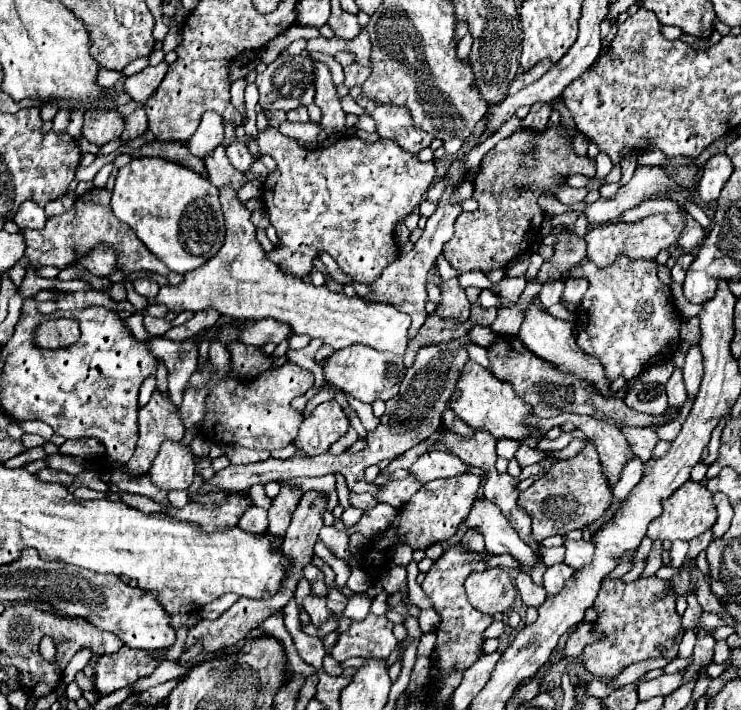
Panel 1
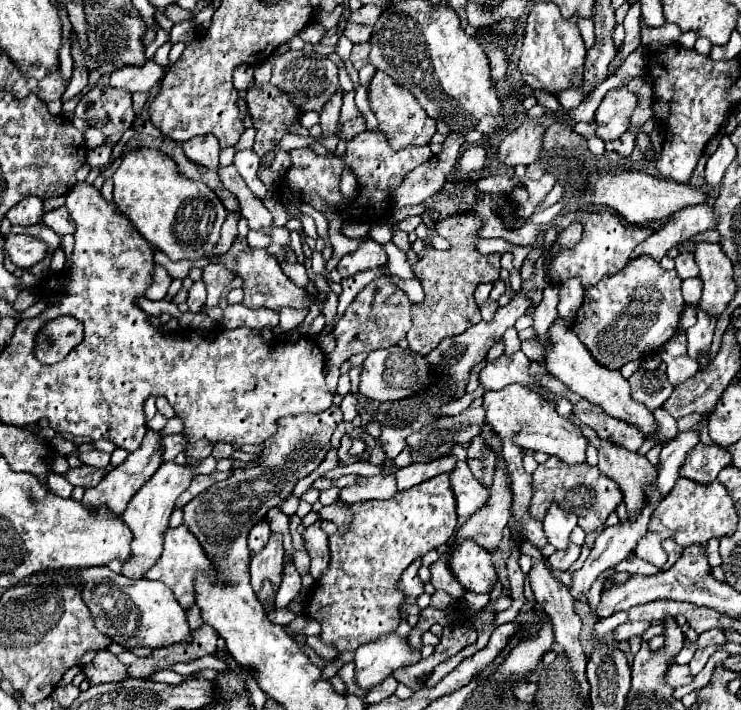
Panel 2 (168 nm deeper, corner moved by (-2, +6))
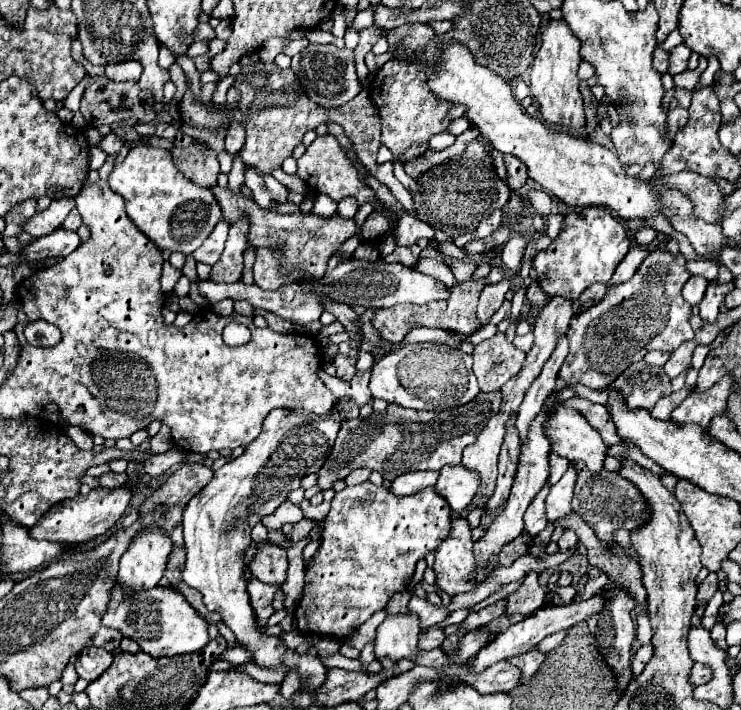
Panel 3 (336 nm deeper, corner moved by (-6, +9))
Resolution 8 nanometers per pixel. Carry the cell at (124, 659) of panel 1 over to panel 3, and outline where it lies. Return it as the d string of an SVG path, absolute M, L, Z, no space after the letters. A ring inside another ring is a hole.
M84 648L76 660L76 672L86 682L96 680L112 664L112 654L104 648Z

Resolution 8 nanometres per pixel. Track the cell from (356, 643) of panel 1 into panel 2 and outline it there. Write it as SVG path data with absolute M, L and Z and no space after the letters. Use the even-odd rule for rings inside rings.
M450 473L400 491L392 499L364 501L350 507L354 511L352 525L346 535L334 533L330 537L330 567L316 581L316 589L304 611L322 625L320 639L338 649L338 653L356 651L360 645L398 629L398 607L404 595L396 589L396 581L414 559L446 545L458 521Z

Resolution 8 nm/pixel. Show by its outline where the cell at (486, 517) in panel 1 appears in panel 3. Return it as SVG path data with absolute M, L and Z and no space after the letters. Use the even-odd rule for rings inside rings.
M462 464L454 468L444 466L440 468L440 478L434 484L434 490L448 502L452 512L458 514L462 508L466 508L472 502L478 484L480 484L478 474L470 472Z

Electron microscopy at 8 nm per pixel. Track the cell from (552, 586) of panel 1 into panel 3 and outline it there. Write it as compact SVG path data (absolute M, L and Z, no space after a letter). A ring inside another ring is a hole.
M566 528L566 530L562 532L560 540L558 540L558 546L560 546L560 550L568 550L568 548L572 548L576 542L578 542L576 532L574 532L572 528Z

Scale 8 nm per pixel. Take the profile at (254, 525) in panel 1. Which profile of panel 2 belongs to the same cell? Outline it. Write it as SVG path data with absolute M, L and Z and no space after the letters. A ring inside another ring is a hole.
M264 519L260 521L258 525L254 525L250 529L250 535L248 535L248 547L252 553L258 553L270 539L270 521Z

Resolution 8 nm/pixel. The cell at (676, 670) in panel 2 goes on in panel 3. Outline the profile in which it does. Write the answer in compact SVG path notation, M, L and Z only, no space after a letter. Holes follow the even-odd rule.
M694 664L692 666L692 674L690 674L690 682L692 684L696 684L696 686L700 686L700 684L704 684L704 682L710 682L712 680L712 670L708 670L708 666L704 666L704 664Z

